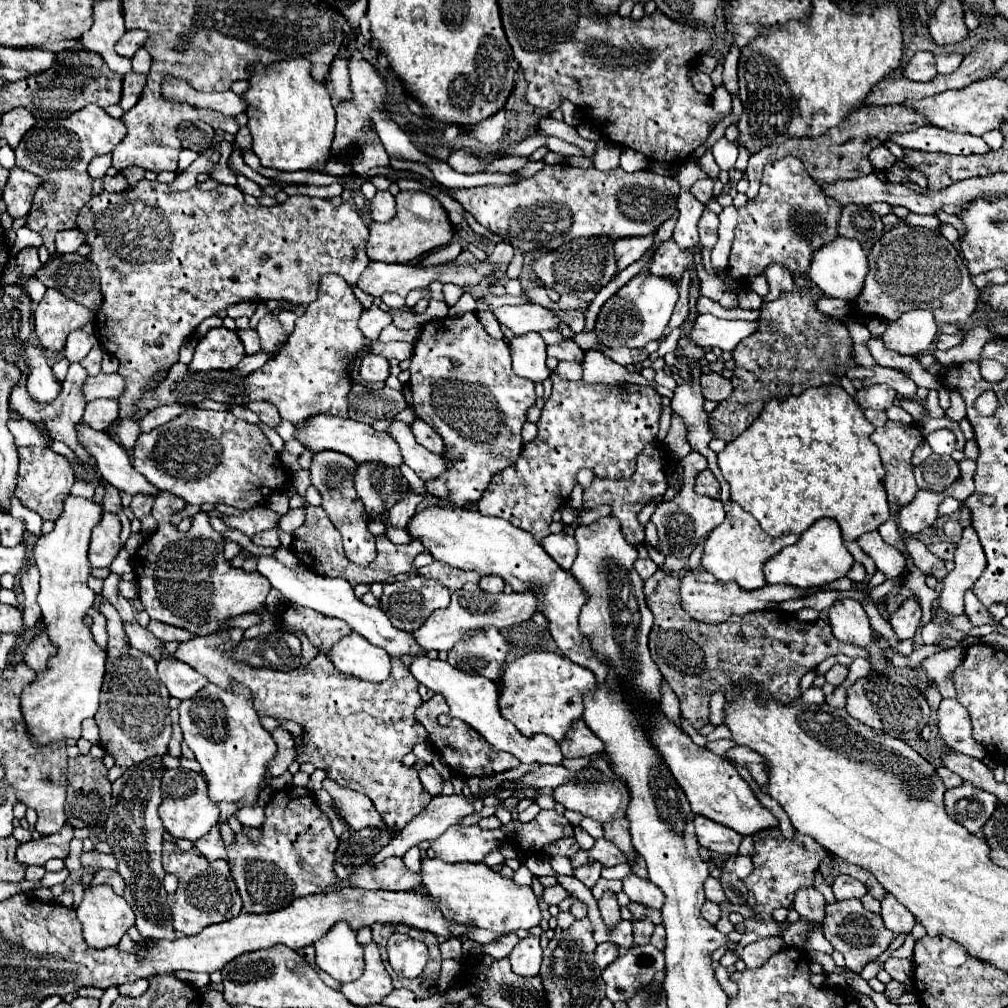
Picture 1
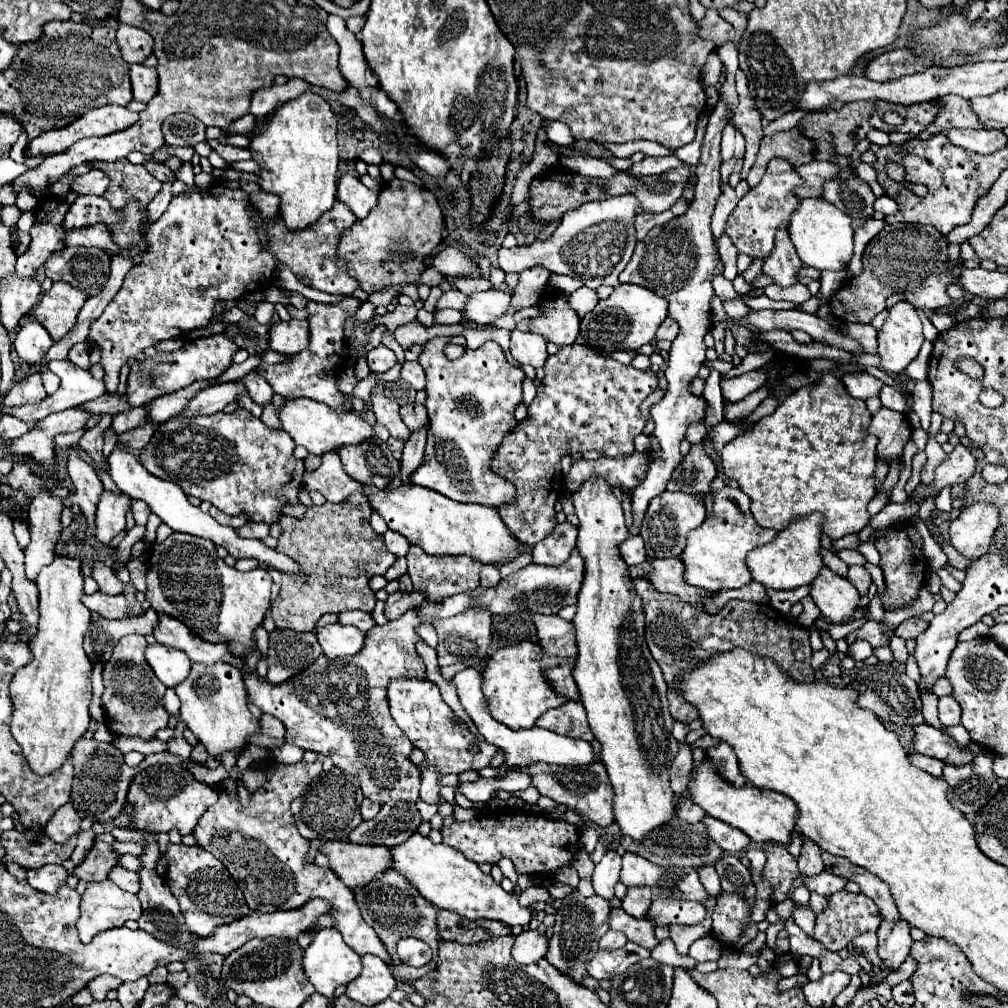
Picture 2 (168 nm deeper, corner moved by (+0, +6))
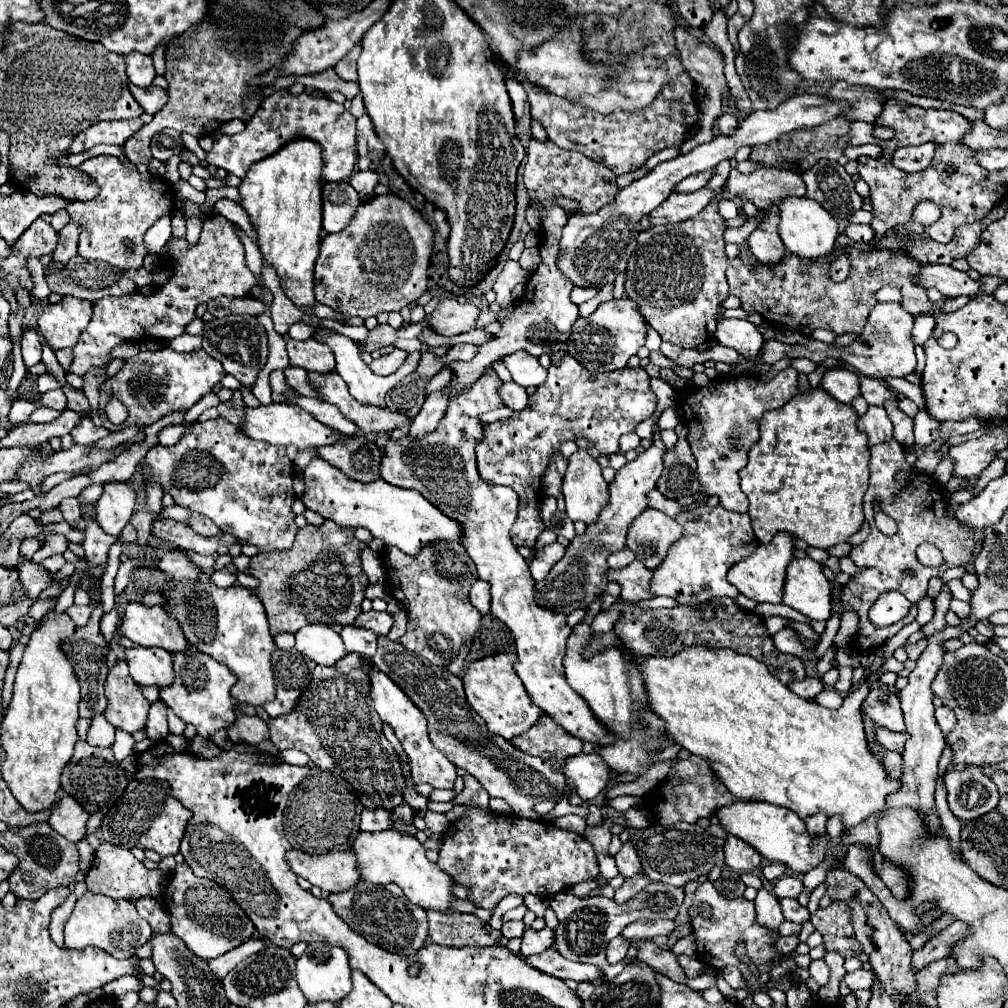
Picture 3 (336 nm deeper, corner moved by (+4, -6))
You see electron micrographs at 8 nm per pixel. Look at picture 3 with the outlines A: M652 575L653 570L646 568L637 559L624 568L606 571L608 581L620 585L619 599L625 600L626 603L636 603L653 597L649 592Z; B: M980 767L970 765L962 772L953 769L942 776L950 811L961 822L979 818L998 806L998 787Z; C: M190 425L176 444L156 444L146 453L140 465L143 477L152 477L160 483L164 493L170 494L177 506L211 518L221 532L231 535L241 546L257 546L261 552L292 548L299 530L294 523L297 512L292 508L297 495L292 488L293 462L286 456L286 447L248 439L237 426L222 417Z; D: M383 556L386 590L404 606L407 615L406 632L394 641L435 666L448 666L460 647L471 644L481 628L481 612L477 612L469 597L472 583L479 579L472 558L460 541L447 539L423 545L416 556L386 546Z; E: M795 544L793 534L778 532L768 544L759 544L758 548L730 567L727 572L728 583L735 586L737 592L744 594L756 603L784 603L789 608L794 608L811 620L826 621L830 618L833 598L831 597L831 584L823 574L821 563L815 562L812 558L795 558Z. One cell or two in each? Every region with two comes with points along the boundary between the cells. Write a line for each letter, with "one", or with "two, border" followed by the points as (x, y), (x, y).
A: one
B: one
C: one
D: one
E: two, border (794, 558), (785, 568), (781, 594), (782, 602)

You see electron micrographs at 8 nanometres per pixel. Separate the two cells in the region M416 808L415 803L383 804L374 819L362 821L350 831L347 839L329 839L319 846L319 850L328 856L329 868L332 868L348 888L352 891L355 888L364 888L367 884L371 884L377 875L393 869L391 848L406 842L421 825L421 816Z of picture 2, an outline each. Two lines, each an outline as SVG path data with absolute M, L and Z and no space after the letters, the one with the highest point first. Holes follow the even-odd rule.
M391 802L381 806L372 820L362 821L348 834L352 844L381 845L388 849L406 842L421 825L415 803Z
M329 839L319 846L329 859L329 868L352 891L371 884L379 874L393 869L391 849L381 845L360 845L347 839Z

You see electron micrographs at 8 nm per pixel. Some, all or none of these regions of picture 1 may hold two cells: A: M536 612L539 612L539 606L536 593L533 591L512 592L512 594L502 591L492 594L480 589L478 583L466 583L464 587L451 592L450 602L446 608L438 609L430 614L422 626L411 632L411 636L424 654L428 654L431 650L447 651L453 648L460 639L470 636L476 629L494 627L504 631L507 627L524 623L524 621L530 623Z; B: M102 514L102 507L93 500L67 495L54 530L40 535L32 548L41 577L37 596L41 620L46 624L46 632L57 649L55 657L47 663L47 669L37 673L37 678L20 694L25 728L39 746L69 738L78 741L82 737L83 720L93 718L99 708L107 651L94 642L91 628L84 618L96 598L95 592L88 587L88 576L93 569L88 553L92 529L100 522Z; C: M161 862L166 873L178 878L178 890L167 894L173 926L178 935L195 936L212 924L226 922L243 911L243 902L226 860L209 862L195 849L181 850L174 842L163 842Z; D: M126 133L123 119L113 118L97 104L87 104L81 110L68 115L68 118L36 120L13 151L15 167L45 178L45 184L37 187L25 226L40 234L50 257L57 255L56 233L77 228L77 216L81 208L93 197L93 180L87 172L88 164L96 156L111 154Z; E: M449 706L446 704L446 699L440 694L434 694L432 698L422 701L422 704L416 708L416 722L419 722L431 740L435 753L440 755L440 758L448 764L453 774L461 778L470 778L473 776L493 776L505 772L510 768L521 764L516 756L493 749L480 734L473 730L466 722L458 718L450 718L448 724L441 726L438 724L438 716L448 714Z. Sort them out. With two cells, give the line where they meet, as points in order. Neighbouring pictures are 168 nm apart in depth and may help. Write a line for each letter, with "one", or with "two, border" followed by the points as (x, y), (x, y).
A: one
B: one
C: one
D: one
E: one

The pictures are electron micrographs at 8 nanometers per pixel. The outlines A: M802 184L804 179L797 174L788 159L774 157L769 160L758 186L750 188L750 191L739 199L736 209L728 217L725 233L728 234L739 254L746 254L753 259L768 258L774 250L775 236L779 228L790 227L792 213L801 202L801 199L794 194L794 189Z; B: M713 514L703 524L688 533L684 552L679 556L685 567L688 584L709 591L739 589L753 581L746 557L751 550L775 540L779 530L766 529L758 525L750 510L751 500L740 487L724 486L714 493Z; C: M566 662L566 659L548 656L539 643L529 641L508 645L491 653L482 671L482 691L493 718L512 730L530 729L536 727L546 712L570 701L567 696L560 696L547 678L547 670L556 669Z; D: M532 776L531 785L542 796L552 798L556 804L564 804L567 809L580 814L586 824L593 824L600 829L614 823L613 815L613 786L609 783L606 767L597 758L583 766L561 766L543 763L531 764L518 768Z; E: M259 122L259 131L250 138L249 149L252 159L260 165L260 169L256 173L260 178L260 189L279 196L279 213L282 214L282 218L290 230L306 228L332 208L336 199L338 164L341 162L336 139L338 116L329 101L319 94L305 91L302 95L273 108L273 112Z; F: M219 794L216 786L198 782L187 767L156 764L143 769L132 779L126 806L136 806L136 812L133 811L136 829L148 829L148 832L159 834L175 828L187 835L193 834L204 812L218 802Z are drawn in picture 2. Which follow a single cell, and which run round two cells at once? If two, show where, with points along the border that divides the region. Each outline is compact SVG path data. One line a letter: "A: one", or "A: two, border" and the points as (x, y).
A: one
B: one
C: one
D: one
E: one
F: one

